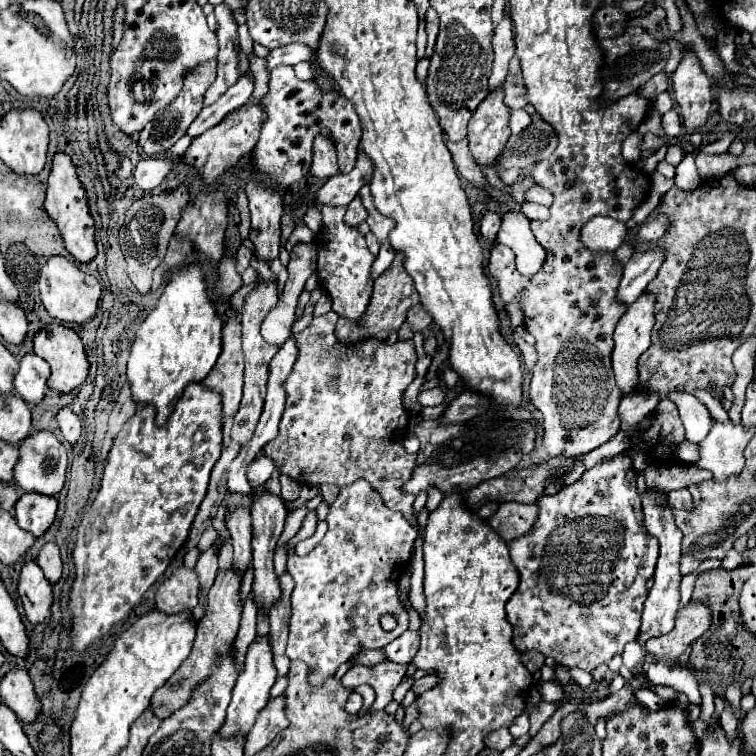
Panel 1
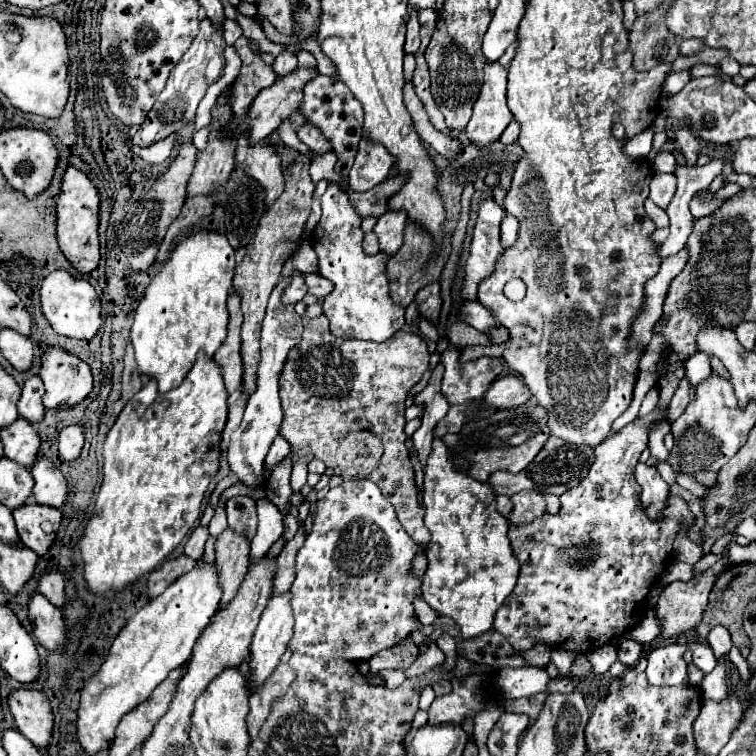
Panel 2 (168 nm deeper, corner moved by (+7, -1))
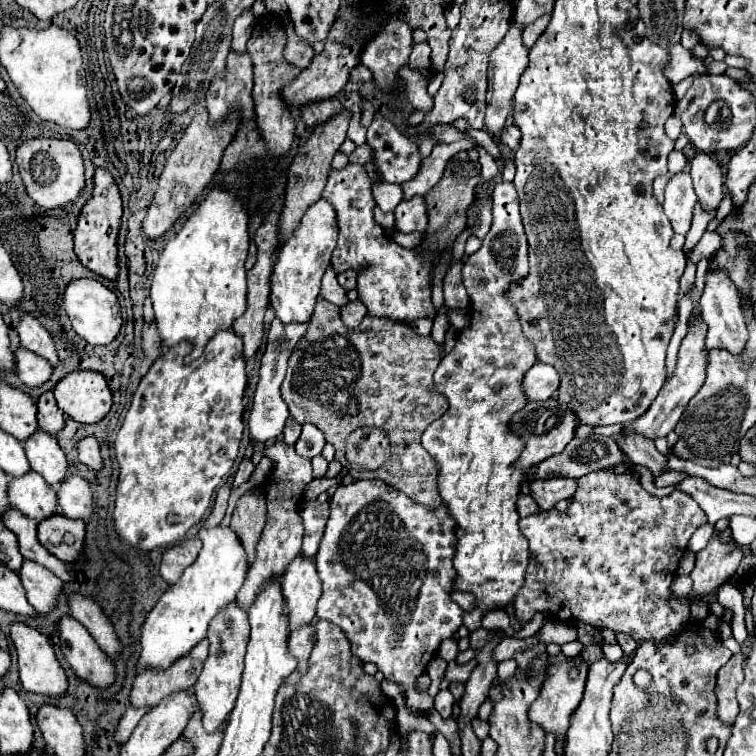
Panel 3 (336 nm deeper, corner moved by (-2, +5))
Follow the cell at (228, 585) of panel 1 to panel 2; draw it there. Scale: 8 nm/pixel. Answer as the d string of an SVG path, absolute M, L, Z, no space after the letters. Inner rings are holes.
M227 527L217 537L215 551L217 551L215 565L219 569L219 583L223 587L223 599L221 599L221 609L223 609L235 597L249 569L249 539L247 535L239 535L231 527Z

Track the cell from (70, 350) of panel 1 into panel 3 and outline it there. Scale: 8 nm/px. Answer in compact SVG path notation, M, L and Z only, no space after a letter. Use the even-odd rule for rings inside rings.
M70 371L56 383L54 397L58 407L80 423L96 423L112 407L112 393L98 371Z

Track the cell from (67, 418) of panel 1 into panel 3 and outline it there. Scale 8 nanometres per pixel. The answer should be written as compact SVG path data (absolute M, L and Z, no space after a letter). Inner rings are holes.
M88 435L78 441L78 459L80 459L80 463L88 465L94 471L102 469L102 457L100 457L100 447L98 447L96 437Z

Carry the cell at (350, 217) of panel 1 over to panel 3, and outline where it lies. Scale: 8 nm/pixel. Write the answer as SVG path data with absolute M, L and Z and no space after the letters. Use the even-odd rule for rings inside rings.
M462 139L462 141L450 143L450 145L436 143L434 149L432 149L432 153L430 153L430 157L422 159L418 175L414 179L410 179L410 181L406 181L406 183L400 185L402 191L404 191L404 199L408 201L408 199L412 199L416 195L426 195L440 181L448 159L452 155L456 155L458 151L464 151L464 149L468 151L472 147L474 147L474 143L470 139Z

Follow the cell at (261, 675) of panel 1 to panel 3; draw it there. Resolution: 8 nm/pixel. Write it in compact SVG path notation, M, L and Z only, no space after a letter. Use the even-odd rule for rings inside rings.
M296 557L282 577L282 595L288 615L290 633L312 623L316 615L316 603L322 593L322 583L318 581L314 559L302 561Z

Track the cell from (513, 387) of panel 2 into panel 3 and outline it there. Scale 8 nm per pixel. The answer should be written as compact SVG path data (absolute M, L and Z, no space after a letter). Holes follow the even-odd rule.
M536 363L522 379L522 391L528 401L546 401L558 389L558 373L552 365Z

